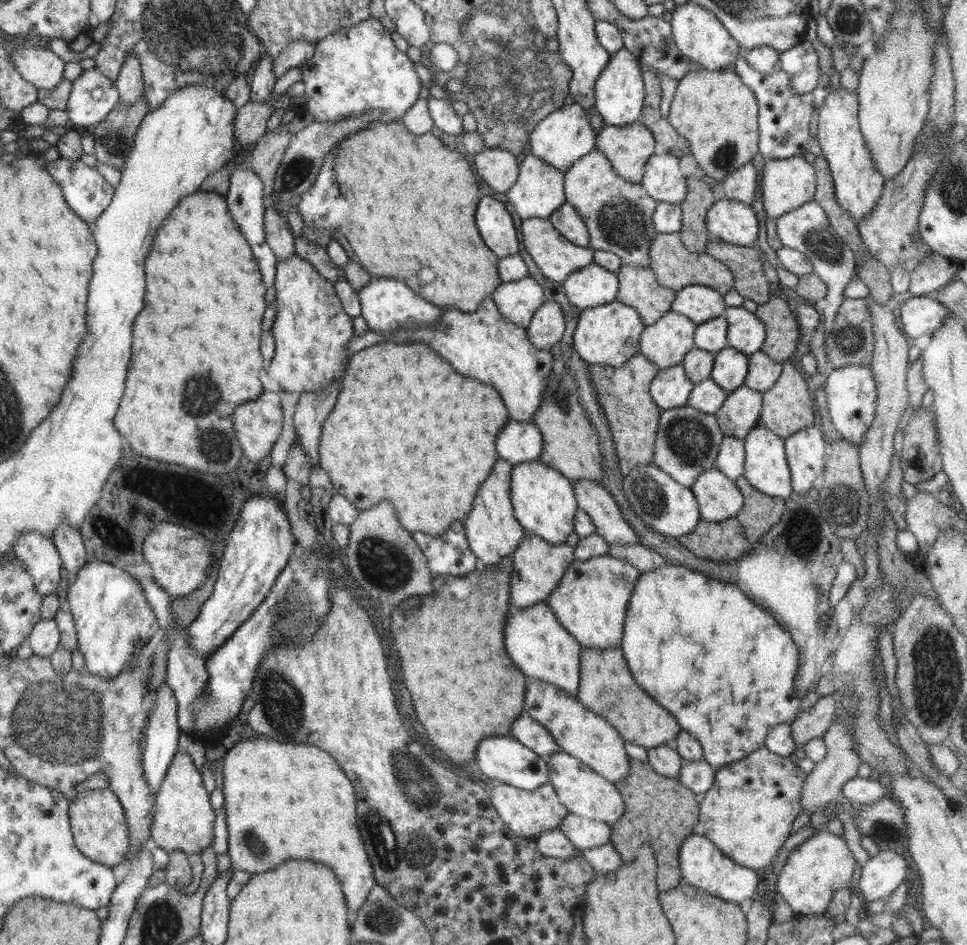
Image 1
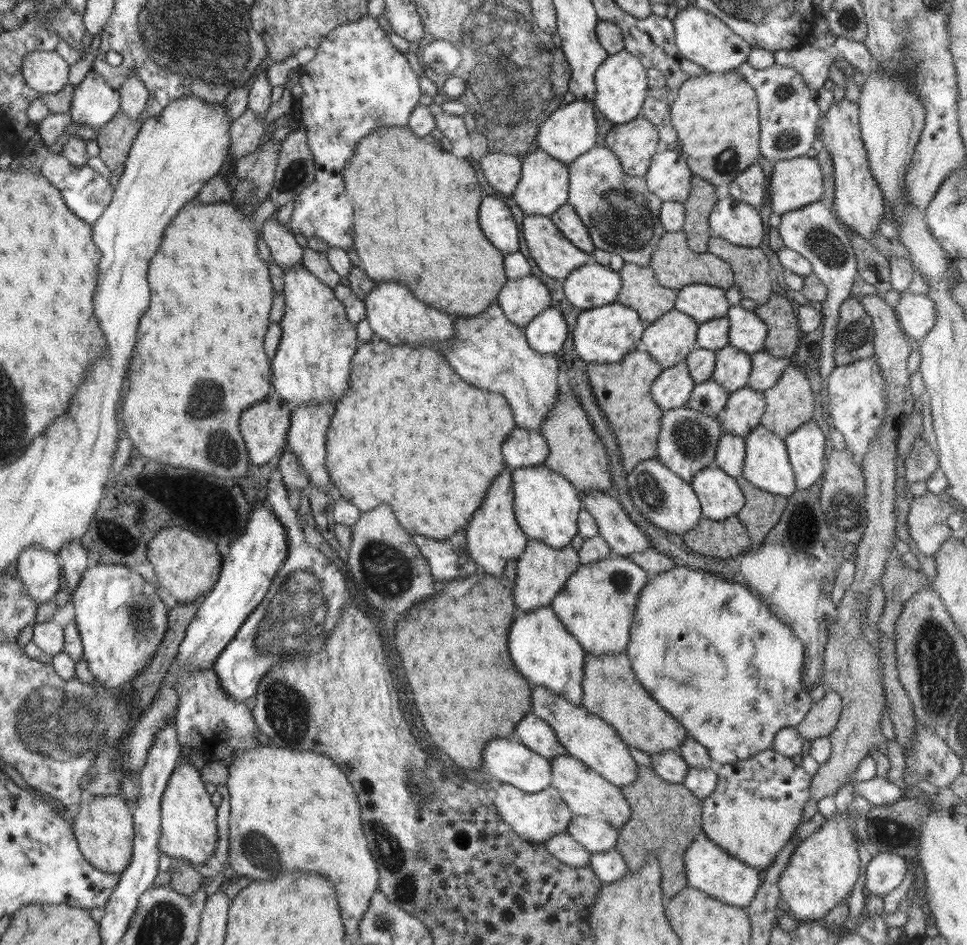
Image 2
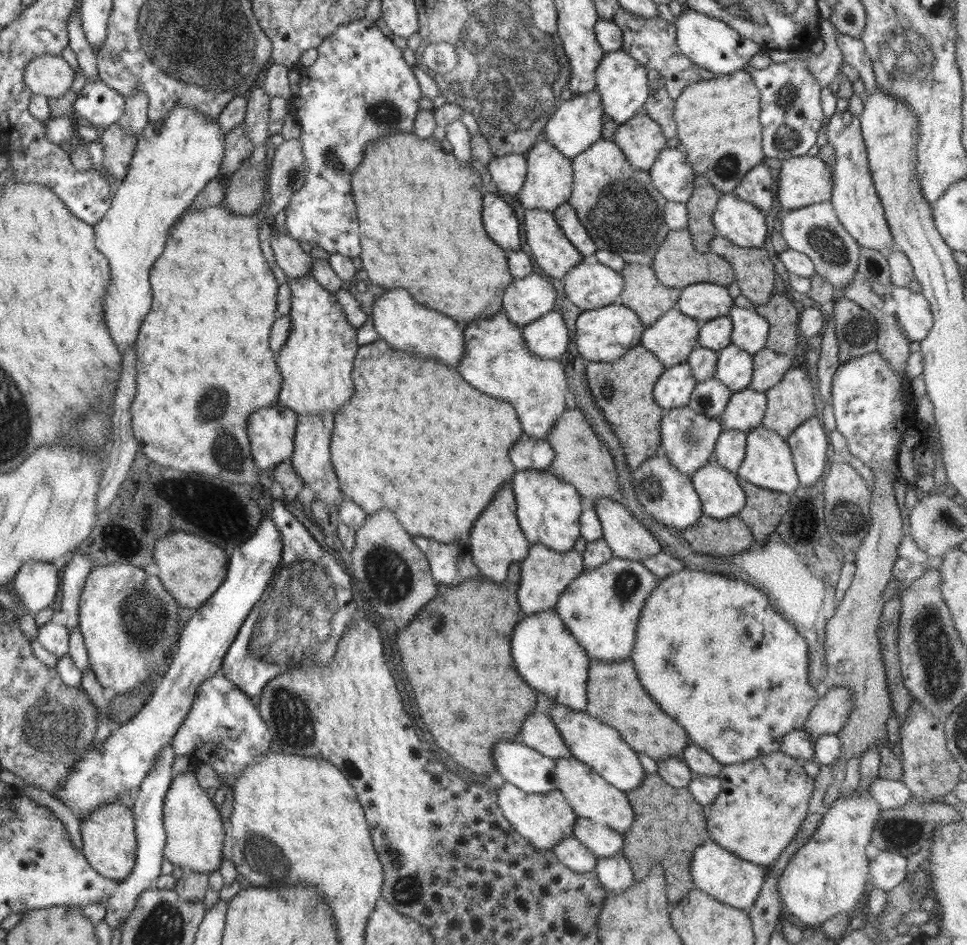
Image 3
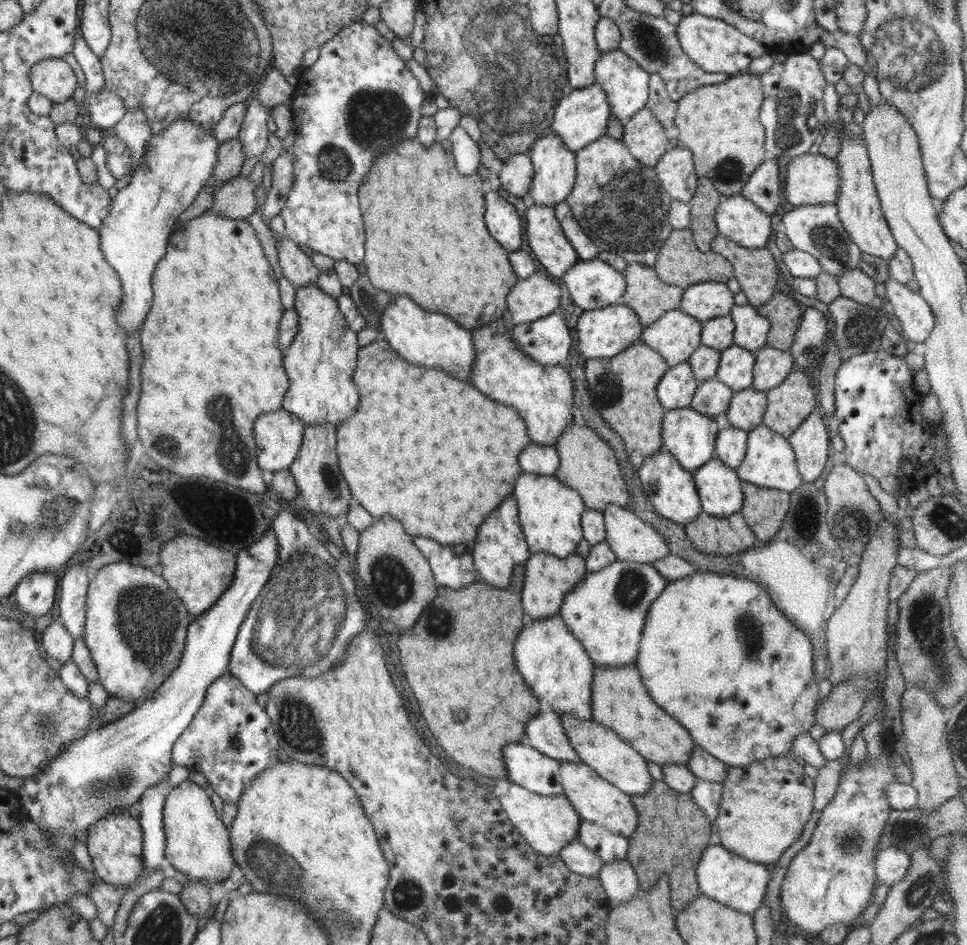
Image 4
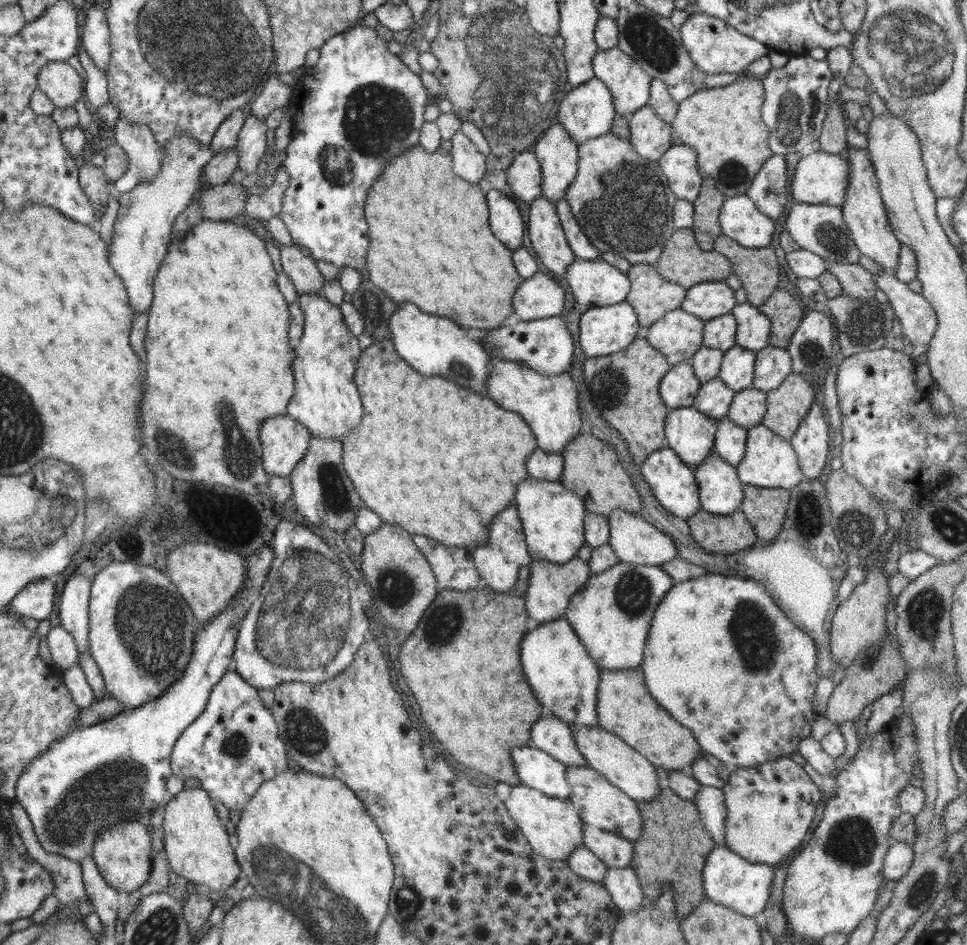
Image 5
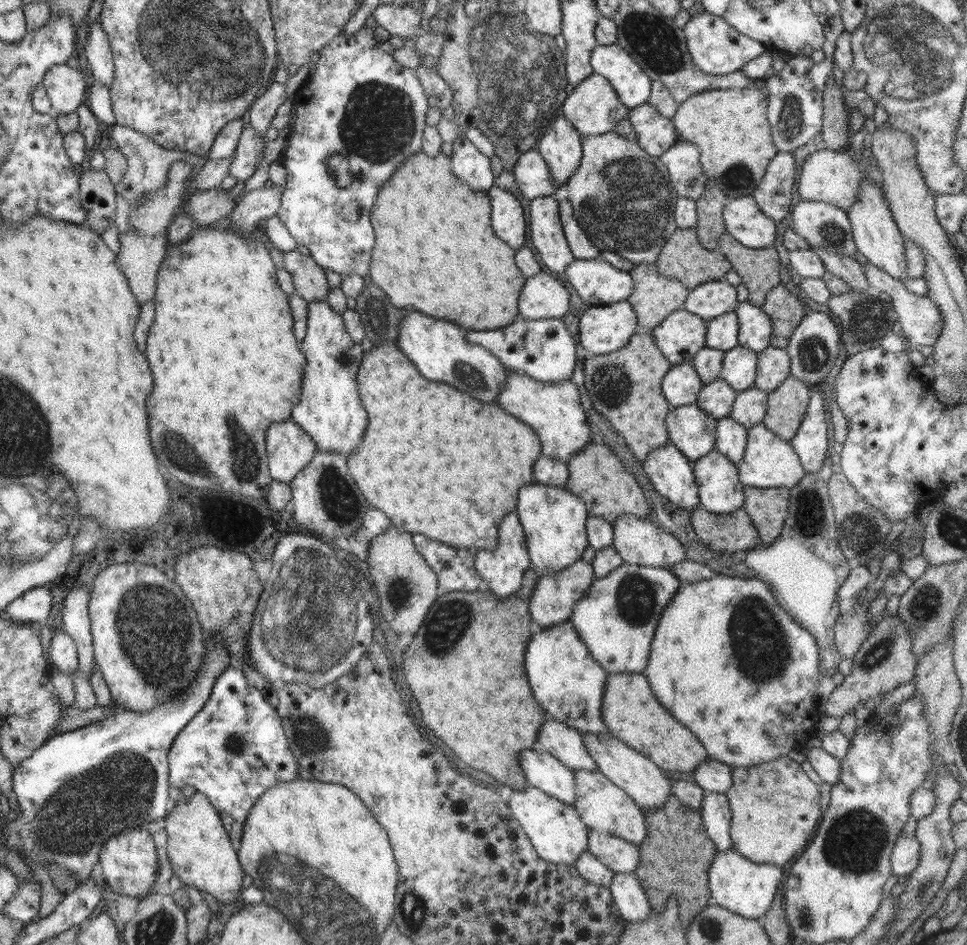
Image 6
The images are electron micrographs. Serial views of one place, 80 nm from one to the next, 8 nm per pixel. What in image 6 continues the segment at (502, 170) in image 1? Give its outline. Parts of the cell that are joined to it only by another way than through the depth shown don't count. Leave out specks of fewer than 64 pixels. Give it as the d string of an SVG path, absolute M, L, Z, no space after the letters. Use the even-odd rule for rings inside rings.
M533 149L522 154L512 171L524 198L531 200L542 196L562 196L562 188L551 178L550 165Z

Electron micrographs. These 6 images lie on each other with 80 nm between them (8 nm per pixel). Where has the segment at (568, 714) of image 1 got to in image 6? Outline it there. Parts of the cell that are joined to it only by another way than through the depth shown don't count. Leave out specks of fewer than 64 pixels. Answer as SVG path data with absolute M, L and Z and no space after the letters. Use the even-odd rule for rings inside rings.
M581 733L581 737L587 753L596 763L597 770L633 798L640 808L661 807L663 802L666 802L666 798L672 795L671 780L662 772L662 768L619 738L611 733L599 735Z

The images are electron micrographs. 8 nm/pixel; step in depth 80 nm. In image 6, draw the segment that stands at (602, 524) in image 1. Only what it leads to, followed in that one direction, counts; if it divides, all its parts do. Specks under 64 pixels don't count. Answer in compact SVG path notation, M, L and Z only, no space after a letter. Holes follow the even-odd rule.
M621 514L615 518L613 522L612 545L620 555L620 558L631 565L668 569L668 565L686 559L682 543L673 534L654 526L654 524L645 518L637 518L633 514Z

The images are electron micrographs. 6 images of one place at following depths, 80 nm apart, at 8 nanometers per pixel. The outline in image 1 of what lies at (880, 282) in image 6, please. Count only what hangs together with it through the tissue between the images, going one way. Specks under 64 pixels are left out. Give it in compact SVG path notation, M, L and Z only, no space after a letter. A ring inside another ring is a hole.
M914 296L906 299L900 316L903 332L910 338L932 336L947 319L949 312L933 296Z

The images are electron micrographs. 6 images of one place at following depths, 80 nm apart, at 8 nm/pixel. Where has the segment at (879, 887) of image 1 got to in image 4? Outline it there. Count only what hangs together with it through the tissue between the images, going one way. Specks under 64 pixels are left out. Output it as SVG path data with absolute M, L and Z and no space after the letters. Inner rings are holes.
M886 848L878 851L875 859L877 884L893 885L900 882L907 873L911 856L902 848Z

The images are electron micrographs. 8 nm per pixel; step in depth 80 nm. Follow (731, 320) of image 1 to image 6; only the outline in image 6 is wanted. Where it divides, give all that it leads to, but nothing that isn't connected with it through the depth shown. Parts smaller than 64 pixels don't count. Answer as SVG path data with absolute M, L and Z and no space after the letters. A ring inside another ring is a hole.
M743 301L737 304L734 311L739 324L737 339L740 346L759 353L771 345L772 323L761 307Z

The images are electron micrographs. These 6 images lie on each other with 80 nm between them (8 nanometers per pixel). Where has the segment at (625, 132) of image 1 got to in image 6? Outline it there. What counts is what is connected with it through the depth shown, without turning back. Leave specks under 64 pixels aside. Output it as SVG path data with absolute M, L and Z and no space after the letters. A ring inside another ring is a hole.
M649 103L632 109L627 120L638 135L640 148L652 157L662 157L678 137L672 120L662 117Z

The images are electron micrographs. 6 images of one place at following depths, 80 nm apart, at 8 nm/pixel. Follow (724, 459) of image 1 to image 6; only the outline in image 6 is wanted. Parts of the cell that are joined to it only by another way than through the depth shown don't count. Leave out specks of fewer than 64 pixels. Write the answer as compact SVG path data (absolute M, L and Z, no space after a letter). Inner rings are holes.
M733 418L718 419L715 430L715 449L734 464L740 462L745 453L747 428Z

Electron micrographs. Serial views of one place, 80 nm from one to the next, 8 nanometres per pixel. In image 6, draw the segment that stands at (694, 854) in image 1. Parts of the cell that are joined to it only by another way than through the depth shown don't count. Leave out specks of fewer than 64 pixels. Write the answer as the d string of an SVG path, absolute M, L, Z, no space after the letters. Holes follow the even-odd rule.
M733 850L718 851L708 869L708 886L712 903L744 918L760 919L772 906L778 885L784 881L782 868L770 863L756 863Z

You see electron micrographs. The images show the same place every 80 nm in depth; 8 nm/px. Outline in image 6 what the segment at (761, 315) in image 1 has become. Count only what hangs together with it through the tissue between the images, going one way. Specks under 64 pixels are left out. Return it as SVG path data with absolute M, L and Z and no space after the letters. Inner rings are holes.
M776 285L767 294L761 309L770 317L772 323L770 344L786 349L794 329L808 312L804 302L793 287Z

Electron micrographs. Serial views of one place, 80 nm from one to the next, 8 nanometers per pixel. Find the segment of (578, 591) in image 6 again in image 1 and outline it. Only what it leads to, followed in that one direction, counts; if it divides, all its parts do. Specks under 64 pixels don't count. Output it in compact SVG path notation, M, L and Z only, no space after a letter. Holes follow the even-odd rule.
M526 532L525 537L518 542L517 549L511 557L510 570L510 601L513 608L530 608L534 604L546 602L552 590L558 586L566 574L566 570L576 560L573 548L566 543L551 545L537 534Z

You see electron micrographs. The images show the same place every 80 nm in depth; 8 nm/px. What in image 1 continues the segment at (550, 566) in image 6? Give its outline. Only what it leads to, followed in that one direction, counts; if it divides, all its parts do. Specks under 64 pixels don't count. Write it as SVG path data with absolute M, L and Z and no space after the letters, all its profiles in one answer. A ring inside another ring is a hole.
M539 459L521 462L511 468L510 492L514 516L526 532L537 534L551 545L566 543L566 538L574 531L575 514L579 509L575 499L573 483L569 478Z

